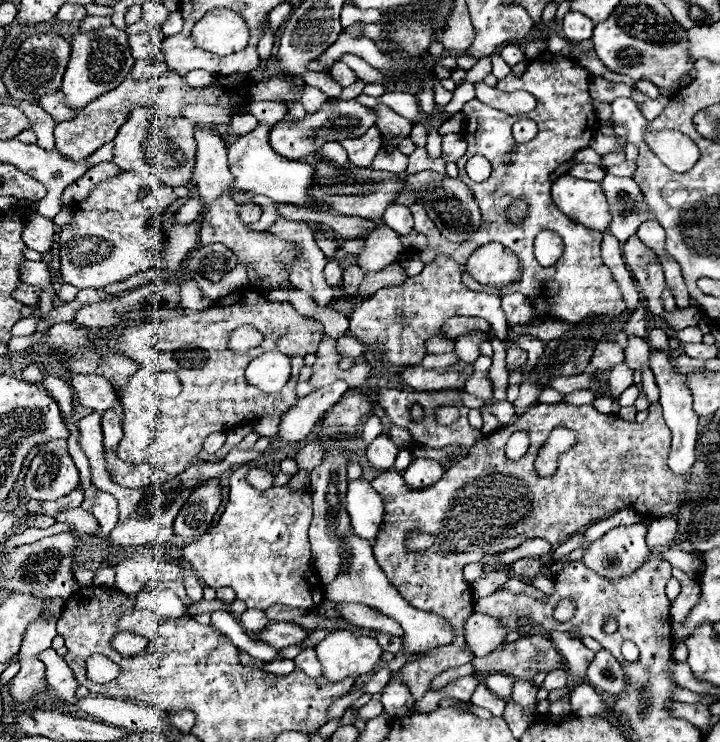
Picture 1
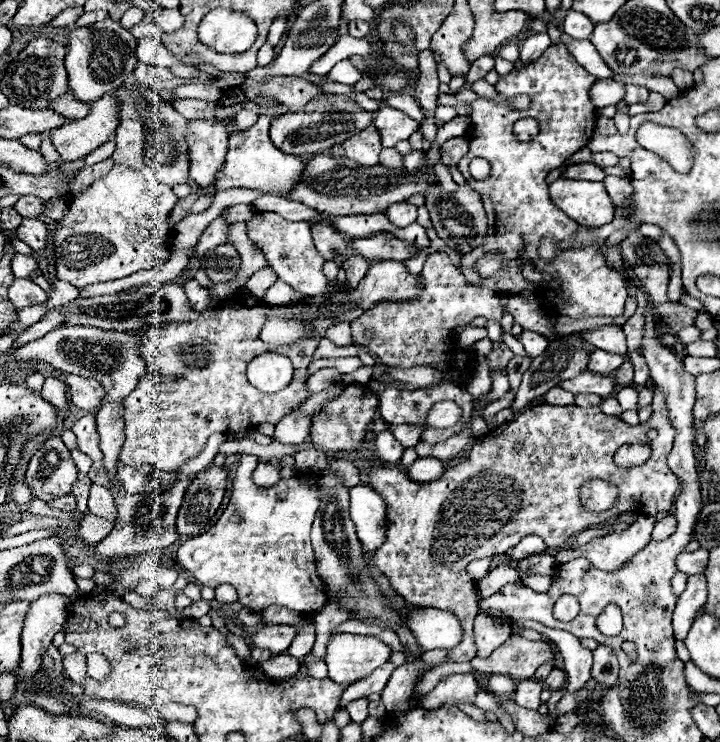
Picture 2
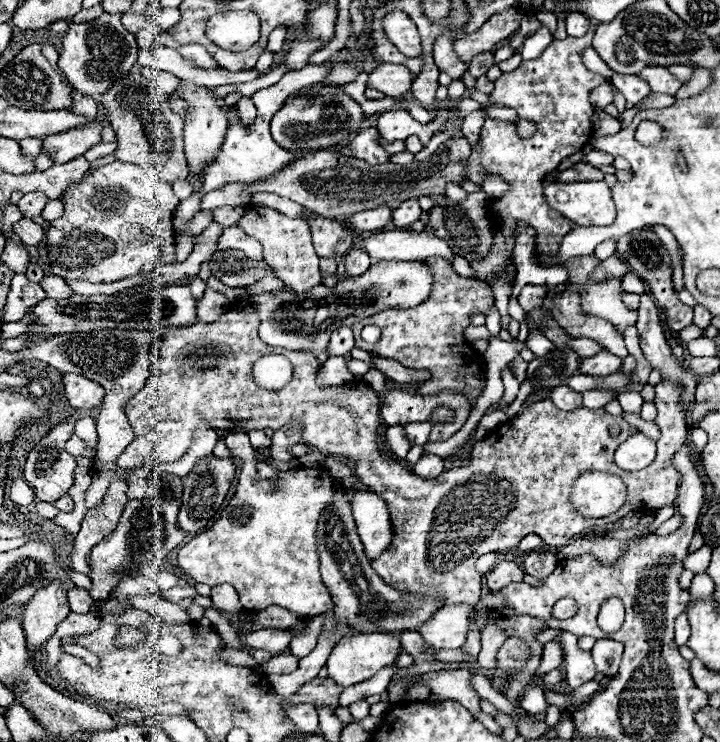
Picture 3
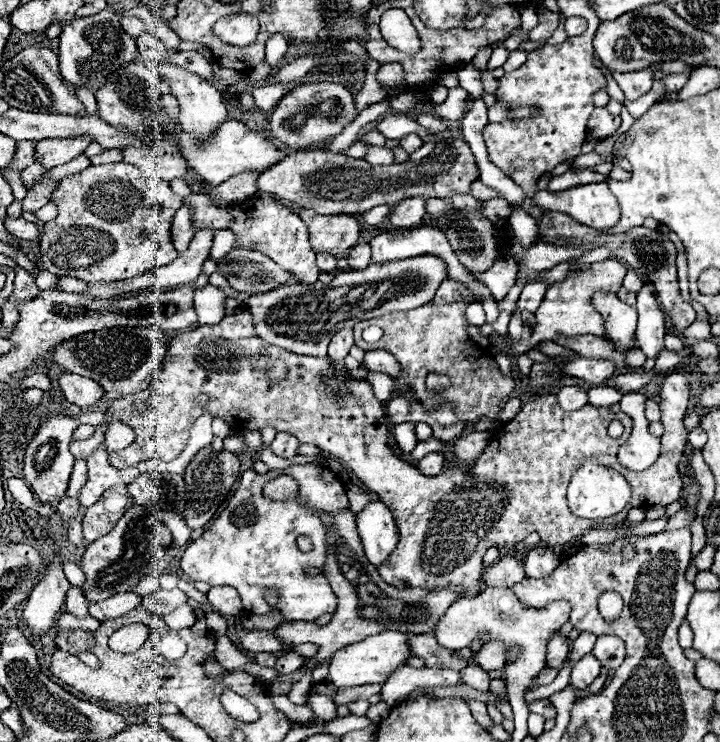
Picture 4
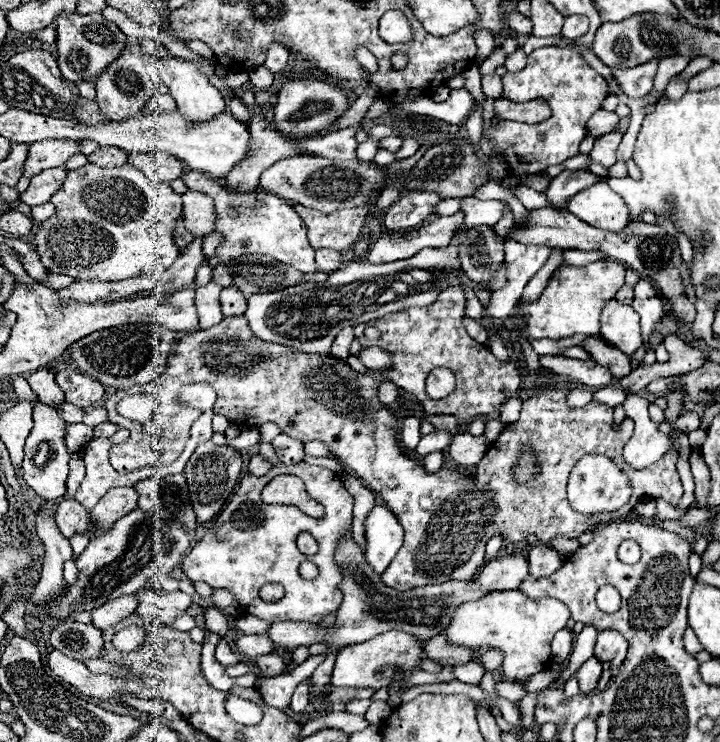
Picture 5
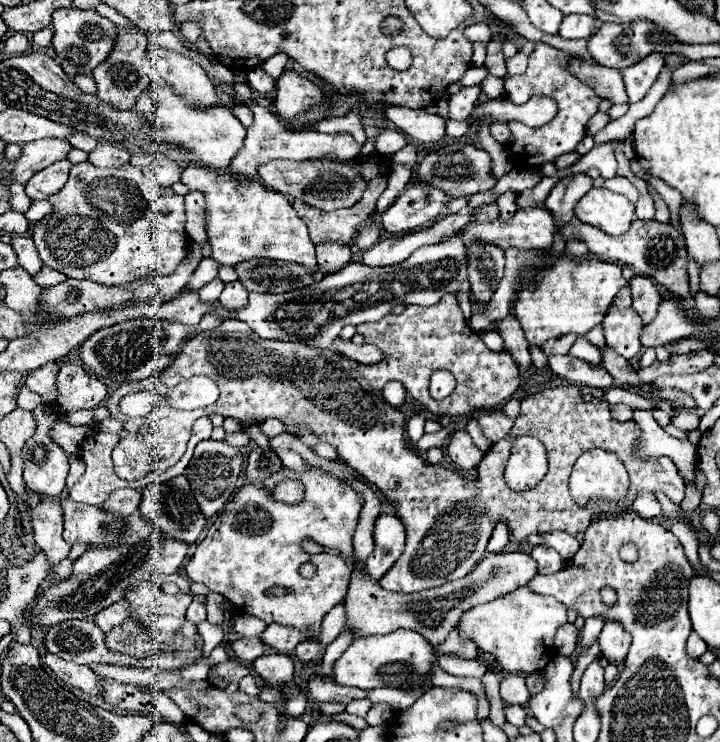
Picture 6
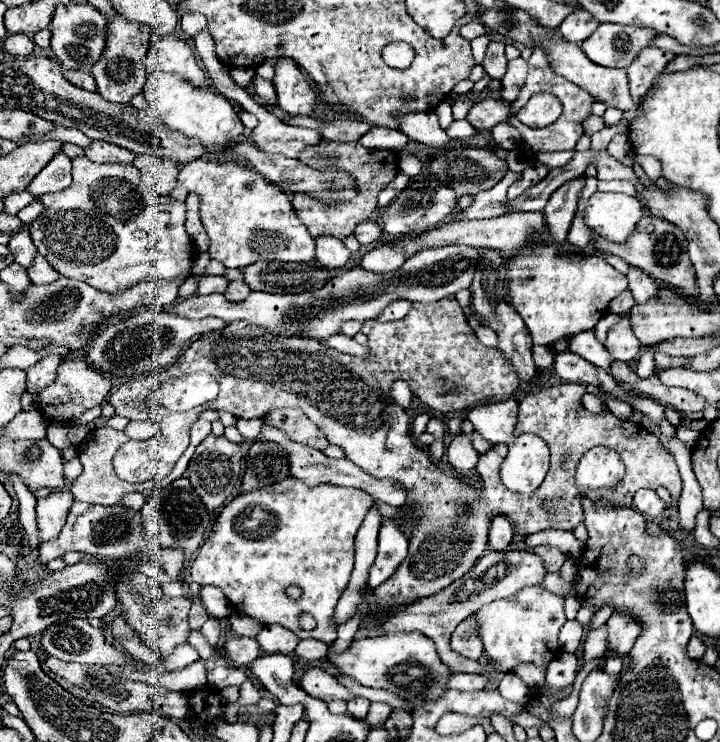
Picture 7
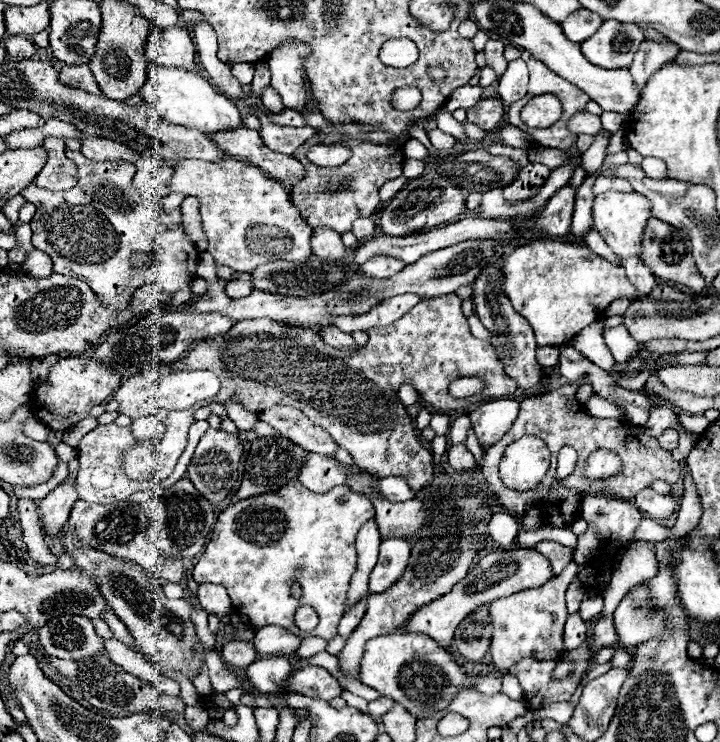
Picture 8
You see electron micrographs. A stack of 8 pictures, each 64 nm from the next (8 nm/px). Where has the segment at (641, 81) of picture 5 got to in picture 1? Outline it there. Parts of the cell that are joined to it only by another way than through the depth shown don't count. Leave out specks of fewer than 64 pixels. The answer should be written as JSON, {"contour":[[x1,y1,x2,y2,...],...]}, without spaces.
{"contour":[[634,90,632,100,636,102,643,116,649,121,652,121,656,114,660,114,670,101,666,96,658,96,656,99,648,98,648,96,646,96,644,92,640,92,640,90]]}

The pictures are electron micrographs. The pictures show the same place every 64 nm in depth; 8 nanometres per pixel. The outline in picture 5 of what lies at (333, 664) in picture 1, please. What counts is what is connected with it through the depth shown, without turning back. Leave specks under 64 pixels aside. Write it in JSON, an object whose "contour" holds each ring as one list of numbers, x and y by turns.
{"contour":[[390,630,386,634,378,634,372,640,352,644,340,650,336,658,336,666,332,672,334,686,348,686,348,688,384,688,390,684,400,682,412,672,420,670,420,662,424,660,424,650,420,640,414,634,402,630]]}

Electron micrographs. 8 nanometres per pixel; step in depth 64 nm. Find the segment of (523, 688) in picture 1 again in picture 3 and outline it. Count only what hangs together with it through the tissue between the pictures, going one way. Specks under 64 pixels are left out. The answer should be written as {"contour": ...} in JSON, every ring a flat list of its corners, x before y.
{"contour":[[528,686,528,688,526,688,520,704,522,704,522,708,524,708,528,714,548,712,548,702,546,702,544,696,540,694,540,688,534,688,534,686]]}

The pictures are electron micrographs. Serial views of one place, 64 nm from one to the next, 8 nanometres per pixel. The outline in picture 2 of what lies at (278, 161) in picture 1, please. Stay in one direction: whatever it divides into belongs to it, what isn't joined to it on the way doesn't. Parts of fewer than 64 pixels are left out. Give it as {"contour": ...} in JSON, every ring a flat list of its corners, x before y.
{"contour":[[254,98,252,102,264,108,264,112,260,114,258,122,256,122,252,128,244,130,244,132,234,132,234,134,230,134,228,154,226,154,224,166,220,168,220,174,216,174,214,184,208,186,208,188,200,188,194,196,188,196,188,198,178,200,176,208,170,212,170,218,168,218,168,222,170,222,172,226,176,226,176,224,190,212,192,202,194,202,198,196,208,194,210,190,220,192,220,190,226,190,226,188,254,188,254,190,260,190,260,192,264,192,264,194,278,194,278,196,282,196,284,192,288,192,290,188,294,188,294,186,298,184,300,174,302,174,302,166,304,166,302,158,292,156,292,154,286,154,286,152,280,152,280,150,272,144,272,140,270,140,270,136,268,136,268,128,270,128,270,122,272,122,272,112,270,112,268,108,276,106,278,100,274,100,274,98]]}

